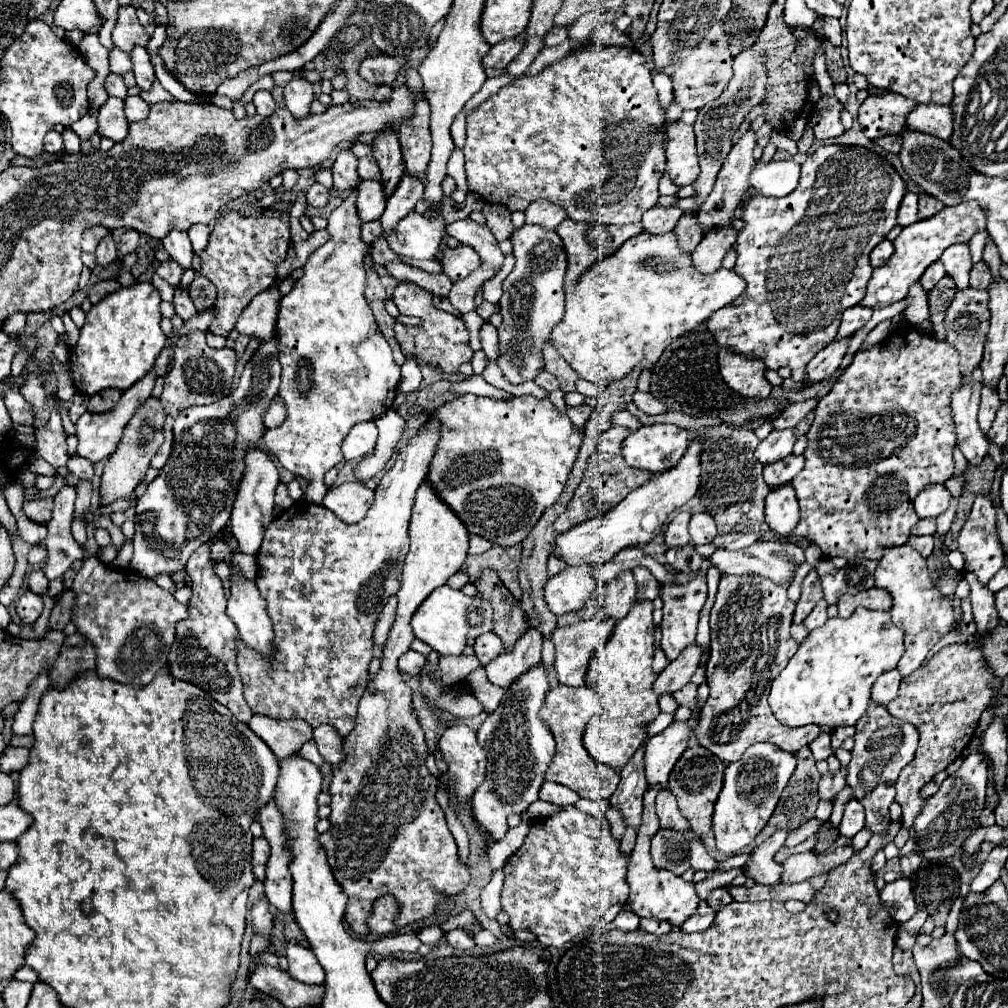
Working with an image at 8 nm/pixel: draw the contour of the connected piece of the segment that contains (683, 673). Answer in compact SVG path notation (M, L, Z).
M698 644L684 648L682 654L674 662L670 662L664 668L664 672L660 672L658 680L654 682L654 690L660 694L660 692L676 692L682 686L686 686L694 676L696 668L700 666L700 658L702 658L702 648Z

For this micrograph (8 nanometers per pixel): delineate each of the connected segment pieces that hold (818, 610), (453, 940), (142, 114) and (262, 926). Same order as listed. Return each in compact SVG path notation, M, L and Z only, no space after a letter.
M818 602L816 604L816 608L808 614L808 618L804 620L804 626L808 628L808 630L814 630L814 628L818 628L818 626L822 626L826 620L828 620L828 616L826 616L826 608L828 608L828 602Z
M452 930L452 932L446 934L446 940L448 940L454 948L460 948L460 950L474 948L474 938L472 938L466 930Z
M140 96L126 98L126 118L128 118L128 122L144 120L148 116L148 112L150 112L150 106Z
M256 900L250 908L250 914L252 914L254 932L260 932L260 934L272 932L272 914L270 914L268 900Z

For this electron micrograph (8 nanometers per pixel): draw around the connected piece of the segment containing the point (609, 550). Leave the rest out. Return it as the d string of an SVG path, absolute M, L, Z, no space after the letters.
M692 442L686 454L682 456L680 464L674 466L674 470L668 470L666 474L656 474L638 490L630 492L608 514L582 522L564 534L558 534L552 556L562 560L566 566L604 564L610 558L614 558L622 548L646 544L648 540L652 540L662 530L668 516L674 510L682 508L696 494L700 486L700 450L700 442Z

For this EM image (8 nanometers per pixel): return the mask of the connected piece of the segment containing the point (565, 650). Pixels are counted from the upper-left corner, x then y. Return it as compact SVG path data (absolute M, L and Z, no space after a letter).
M596 614L590 620L582 620L578 624L572 626L558 626L552 634L552 642L556 646L556 674L560 684L566 686L582 686L584 684L584 674L588 668L588 662L592 658L592 654L596 654L600 650L602 644L606 644L606 640L612 636L612 628L614 628L616 620L612 620L608 614Z

